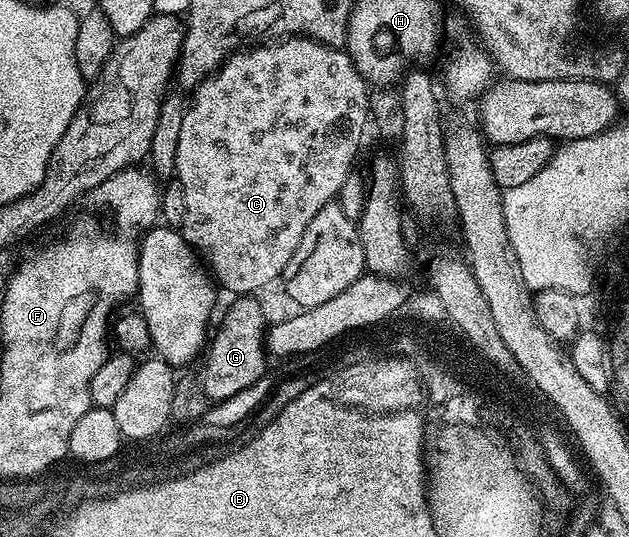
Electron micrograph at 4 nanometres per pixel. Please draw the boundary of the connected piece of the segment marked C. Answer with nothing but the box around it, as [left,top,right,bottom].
[174,36,368,294]

